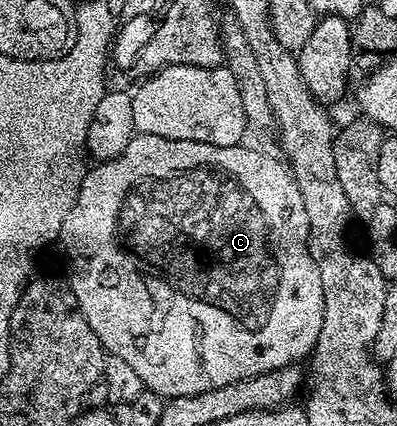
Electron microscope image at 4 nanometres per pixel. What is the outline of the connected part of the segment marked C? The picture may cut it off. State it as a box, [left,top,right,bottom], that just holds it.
[60,134,324,400]

